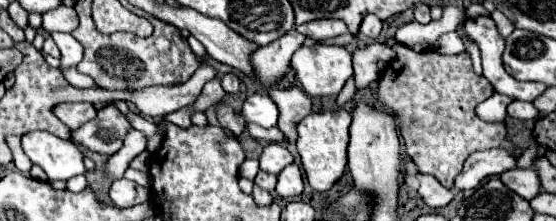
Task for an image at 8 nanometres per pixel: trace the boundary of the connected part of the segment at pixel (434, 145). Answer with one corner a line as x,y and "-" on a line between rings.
399,43
393,45
393,51
397,59
383,71
377,97
401,117
407,155
417,165
419,173
433,175
443,187
451,189
465,159
475,151
501,147
515,159
521,157
521,149
507,141
505,123
489,123
477,117
475,107
493,93
493,87
485,77
475,75
467,51
459,55
437,55
433,51
417,53

